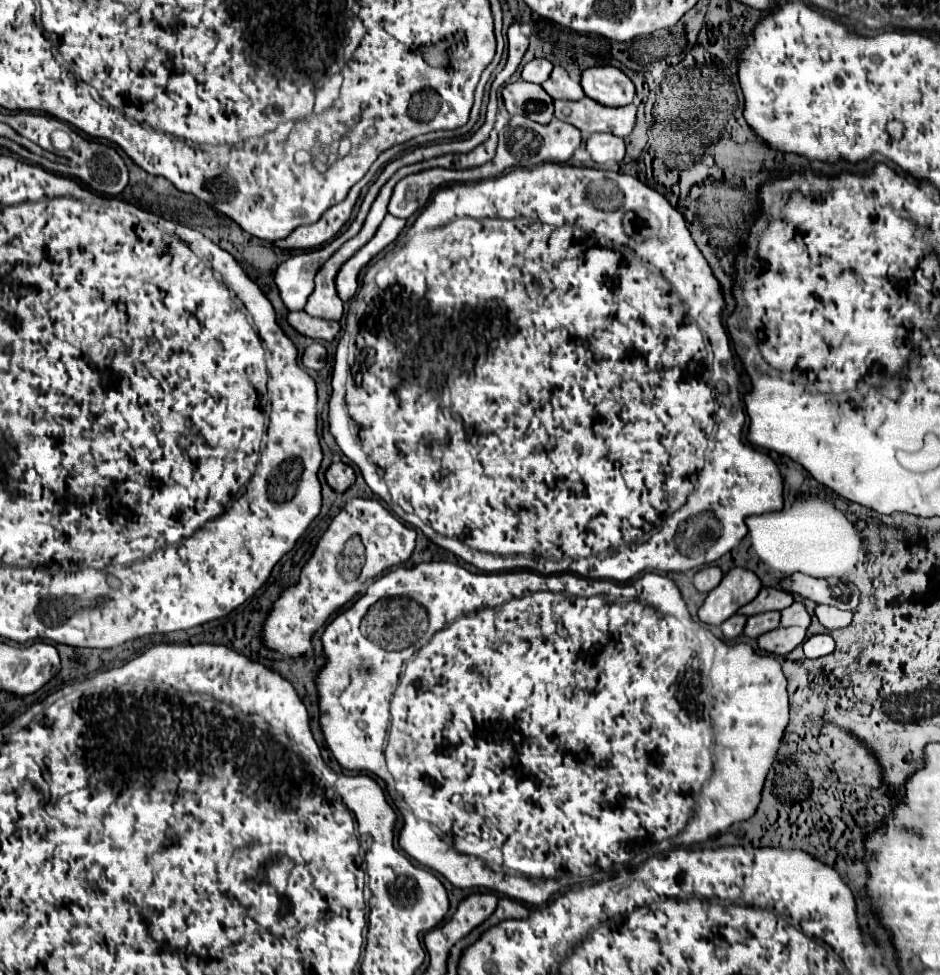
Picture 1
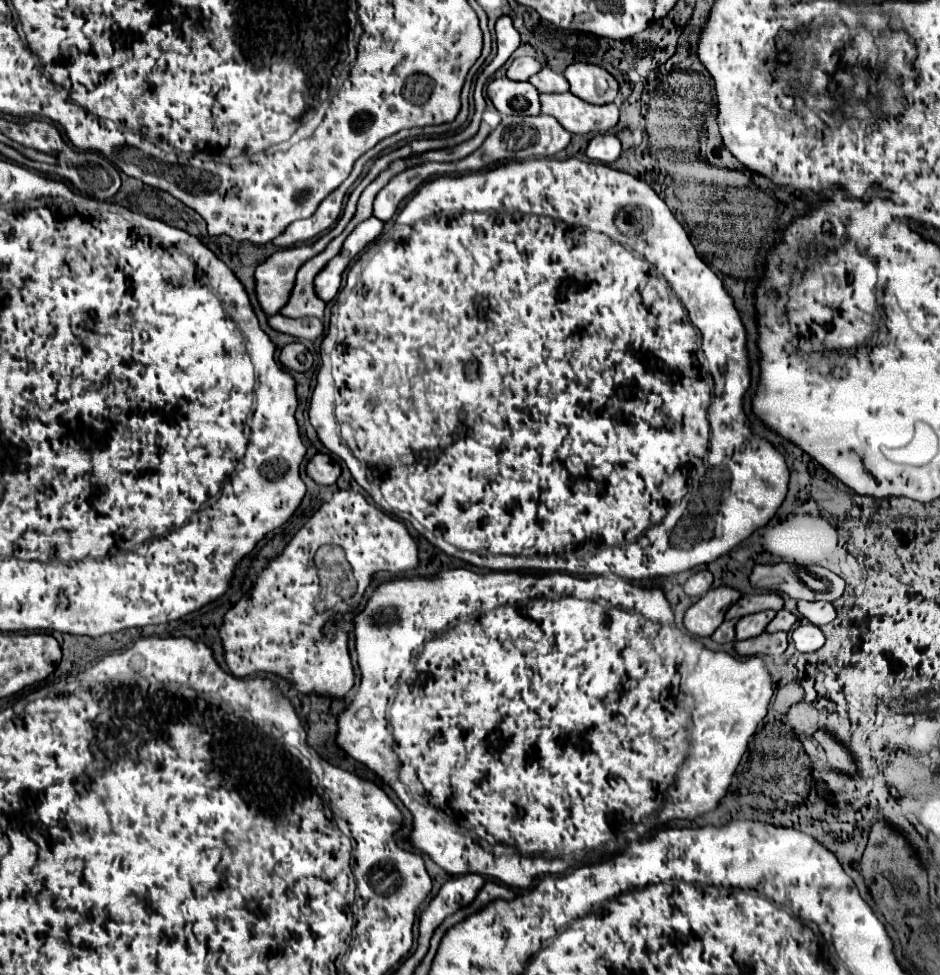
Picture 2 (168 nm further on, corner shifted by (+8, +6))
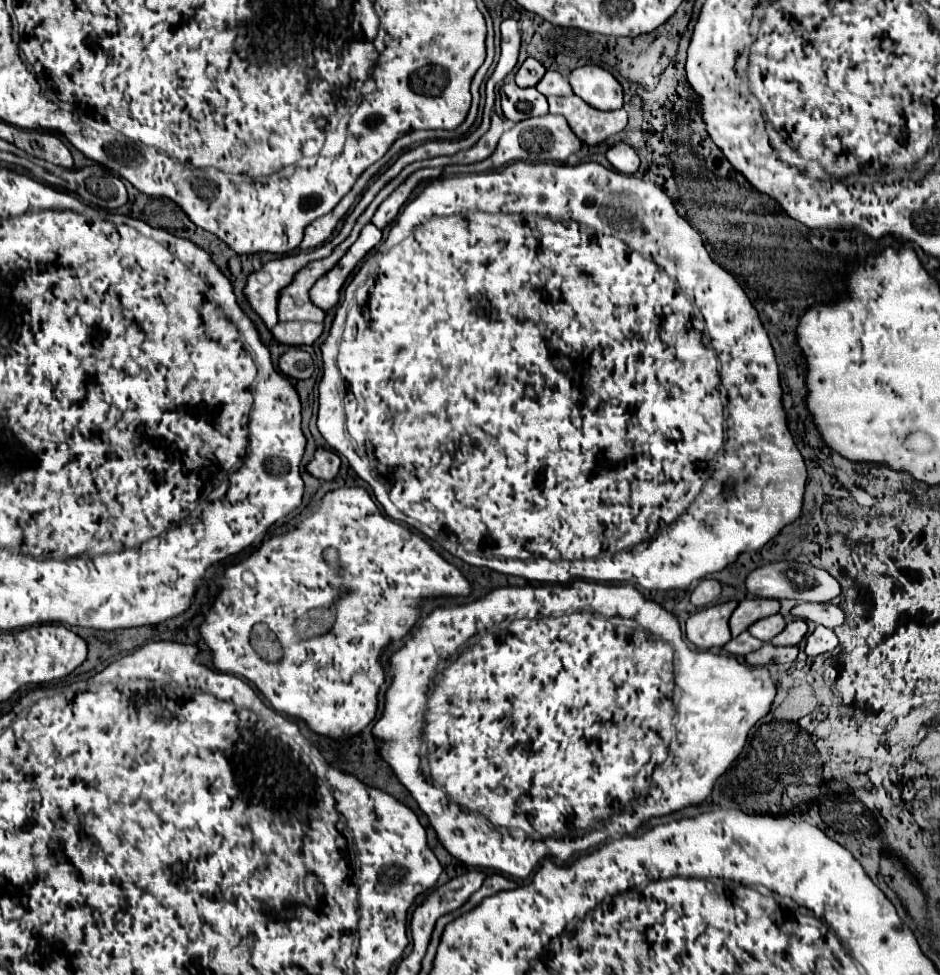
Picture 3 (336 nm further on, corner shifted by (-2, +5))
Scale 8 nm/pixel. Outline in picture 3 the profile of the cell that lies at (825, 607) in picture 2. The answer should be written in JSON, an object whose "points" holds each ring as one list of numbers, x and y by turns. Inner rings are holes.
{"points":[[800,603,790,611,794,617,814,621,816,625,824,625,834,629,844,623,844,611,832,603]]}

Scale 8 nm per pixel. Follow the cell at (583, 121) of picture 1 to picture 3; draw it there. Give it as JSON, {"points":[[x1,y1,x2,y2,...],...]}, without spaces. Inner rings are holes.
{"points":[[548,97,550,113,564,115,570,129,586,145,598,145,626,127,626,111,600,111,584,103,580,97]]}

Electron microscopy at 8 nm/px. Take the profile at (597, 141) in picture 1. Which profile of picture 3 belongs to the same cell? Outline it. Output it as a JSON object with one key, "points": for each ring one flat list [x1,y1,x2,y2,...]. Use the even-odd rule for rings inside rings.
{"points":[[616,143,614,147,610,147,606,151,606,159,610,161,610,165,624,173,624,175,632,175,638,171,640,167,640,159,638,159,638,153,628,145,628,143]]}

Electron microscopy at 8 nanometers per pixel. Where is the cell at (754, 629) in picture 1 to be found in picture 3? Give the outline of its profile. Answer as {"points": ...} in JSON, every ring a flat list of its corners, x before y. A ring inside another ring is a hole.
{"points":[[778,613,778,615,772,615,772,617,766,617,762,621,756,621,748,631,752,637,756,639,762,639,762,641,772,641,778,633,782,633,786,627,786,621,784,617]]}

